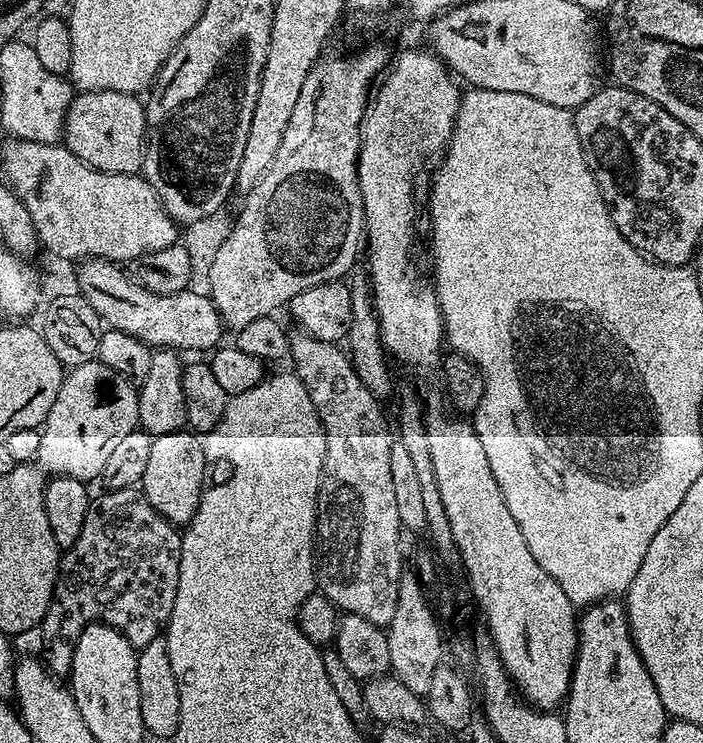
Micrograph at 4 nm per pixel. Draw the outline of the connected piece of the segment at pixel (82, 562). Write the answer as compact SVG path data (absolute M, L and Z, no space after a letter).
M139 487L114 488L101 491L101 493L101 496L93 495L89 499L88 509L86 510L86 522L82 522L82 534L78 538L78 542L74 542L74 546L67 549L59 557L56 569L56 584L52 587L52 600L48 603L44 619L39 623L42 628L42 634L45 635L44 651L42 653L44 666L57 678L67 677L71 673L72 659L74 658L74 650L76 649L78 638L82 634L82 630L93 622L103 622L123 632L124 636L132 643L133 648L137 650L145 648L150 642L161 639L162 633L168 627L170 614L174 610L174 598L178 594L181 533L178 531L177 525L170 523L162 514L158 514L154 510L154 506L150 506L150 502L145 498L143 491Z

